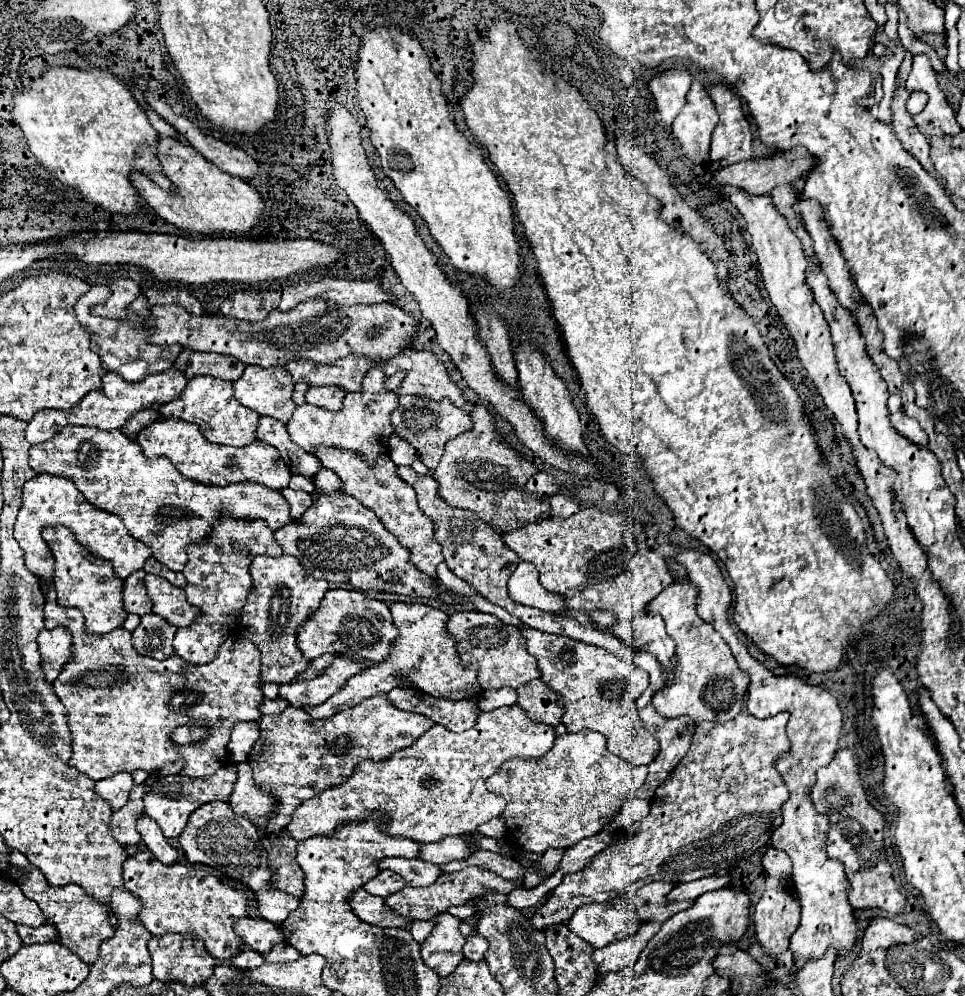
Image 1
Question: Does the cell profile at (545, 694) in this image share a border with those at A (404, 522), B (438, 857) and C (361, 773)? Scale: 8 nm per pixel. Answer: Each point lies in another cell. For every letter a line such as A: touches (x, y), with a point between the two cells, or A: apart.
A: apart
B: apart
C: touches (532, 719)

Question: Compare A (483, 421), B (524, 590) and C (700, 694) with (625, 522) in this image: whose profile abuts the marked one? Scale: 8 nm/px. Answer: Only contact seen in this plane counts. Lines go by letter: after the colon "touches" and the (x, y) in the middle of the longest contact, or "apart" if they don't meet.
A: touches (525, 525)
B: touches (543, 585)
C: touches (666, 632)

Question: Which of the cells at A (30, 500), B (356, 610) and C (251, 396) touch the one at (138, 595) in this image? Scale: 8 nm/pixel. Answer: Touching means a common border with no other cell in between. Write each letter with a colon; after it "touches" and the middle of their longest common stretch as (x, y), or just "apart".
A: touches (131, 573)
B: apart
C: apart

